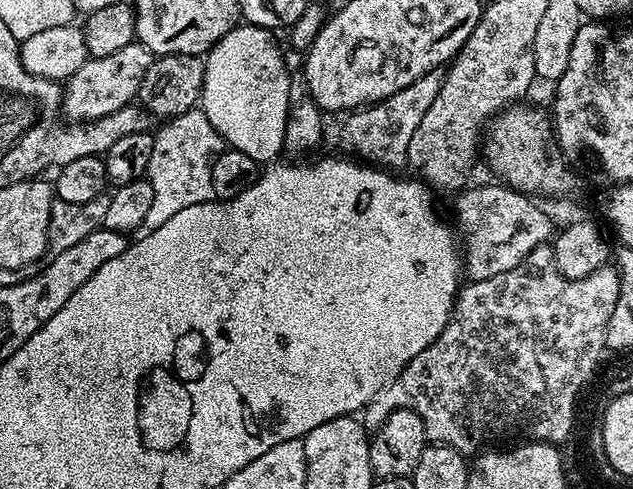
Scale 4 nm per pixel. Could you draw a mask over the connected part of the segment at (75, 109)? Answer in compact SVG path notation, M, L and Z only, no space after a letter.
M131 41L122 51L114 51L114 55L89 57L74 75L68 78L62 89L62 113L69 122L83 123L105 117L122 107L133 104L140 92L140 84L150 71L154 60L152 54L140 41Z

